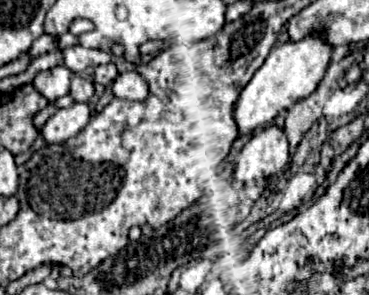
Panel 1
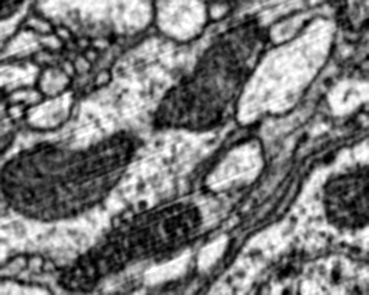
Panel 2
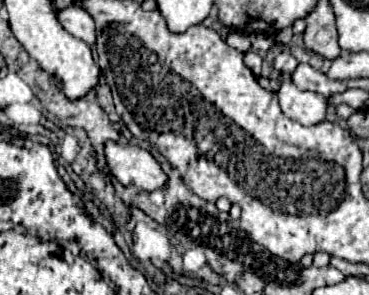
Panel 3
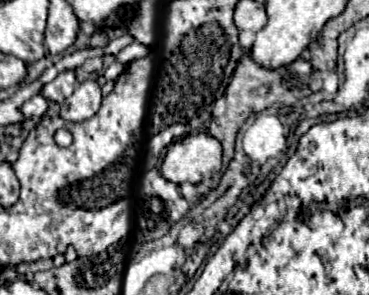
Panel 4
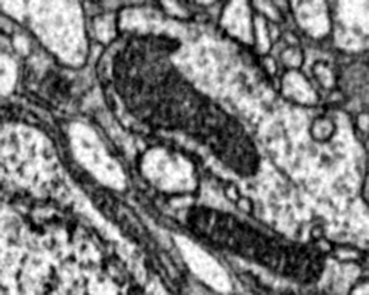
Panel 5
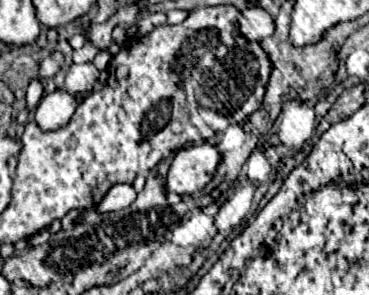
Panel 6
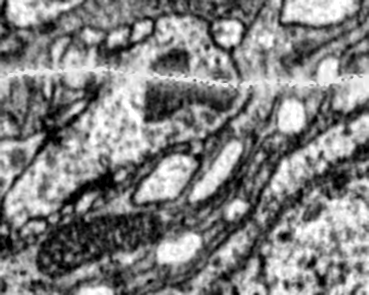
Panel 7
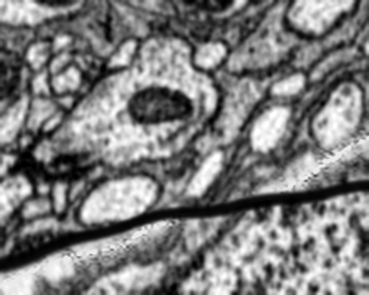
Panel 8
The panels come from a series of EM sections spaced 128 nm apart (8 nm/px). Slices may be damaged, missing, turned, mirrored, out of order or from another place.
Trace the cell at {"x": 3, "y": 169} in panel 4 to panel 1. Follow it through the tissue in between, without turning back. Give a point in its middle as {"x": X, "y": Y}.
{"x": 2, "y": 210}

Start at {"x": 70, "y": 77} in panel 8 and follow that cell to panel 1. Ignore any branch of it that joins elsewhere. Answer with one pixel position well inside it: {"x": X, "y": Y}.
{"x": 67, "y": 123}

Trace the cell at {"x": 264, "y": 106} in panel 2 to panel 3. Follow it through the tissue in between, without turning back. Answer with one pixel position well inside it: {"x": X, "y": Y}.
{"x": 32, "y": 19}

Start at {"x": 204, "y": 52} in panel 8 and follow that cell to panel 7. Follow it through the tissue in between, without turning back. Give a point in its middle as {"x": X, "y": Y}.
{"x": 227, "y": 33}

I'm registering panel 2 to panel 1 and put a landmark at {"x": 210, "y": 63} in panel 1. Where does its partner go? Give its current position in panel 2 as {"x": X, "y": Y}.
{"x": 199, "y": 71}

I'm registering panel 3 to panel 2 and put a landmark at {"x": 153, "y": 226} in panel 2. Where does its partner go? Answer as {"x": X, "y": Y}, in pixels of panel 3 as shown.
{"x": 198, "y": 224}

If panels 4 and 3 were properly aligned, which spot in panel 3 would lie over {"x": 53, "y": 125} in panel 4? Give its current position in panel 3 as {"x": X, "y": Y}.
{"x": 330, "y": 119}

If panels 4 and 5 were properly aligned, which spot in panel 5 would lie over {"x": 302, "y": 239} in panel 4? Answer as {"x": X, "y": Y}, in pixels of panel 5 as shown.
{"x": 55, "y": 249}

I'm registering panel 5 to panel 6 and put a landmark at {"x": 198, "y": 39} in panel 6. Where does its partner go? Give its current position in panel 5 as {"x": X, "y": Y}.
{"x": 179, "y": 44}

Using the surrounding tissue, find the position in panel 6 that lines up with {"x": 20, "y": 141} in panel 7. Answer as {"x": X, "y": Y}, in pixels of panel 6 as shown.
{"x": 23, "y": 139}

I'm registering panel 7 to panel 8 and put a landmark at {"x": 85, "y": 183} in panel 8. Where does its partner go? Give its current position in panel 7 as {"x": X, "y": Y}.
{"x": 112, "y": 171}

